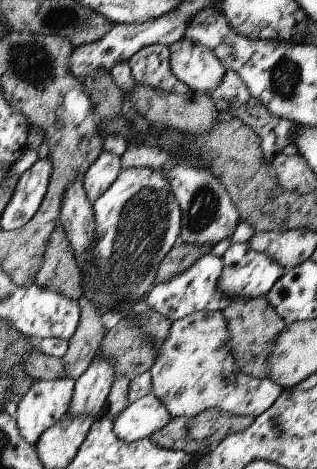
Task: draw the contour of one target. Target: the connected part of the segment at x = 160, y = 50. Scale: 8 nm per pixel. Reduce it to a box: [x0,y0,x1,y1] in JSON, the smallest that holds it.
[129,44,191,94]

